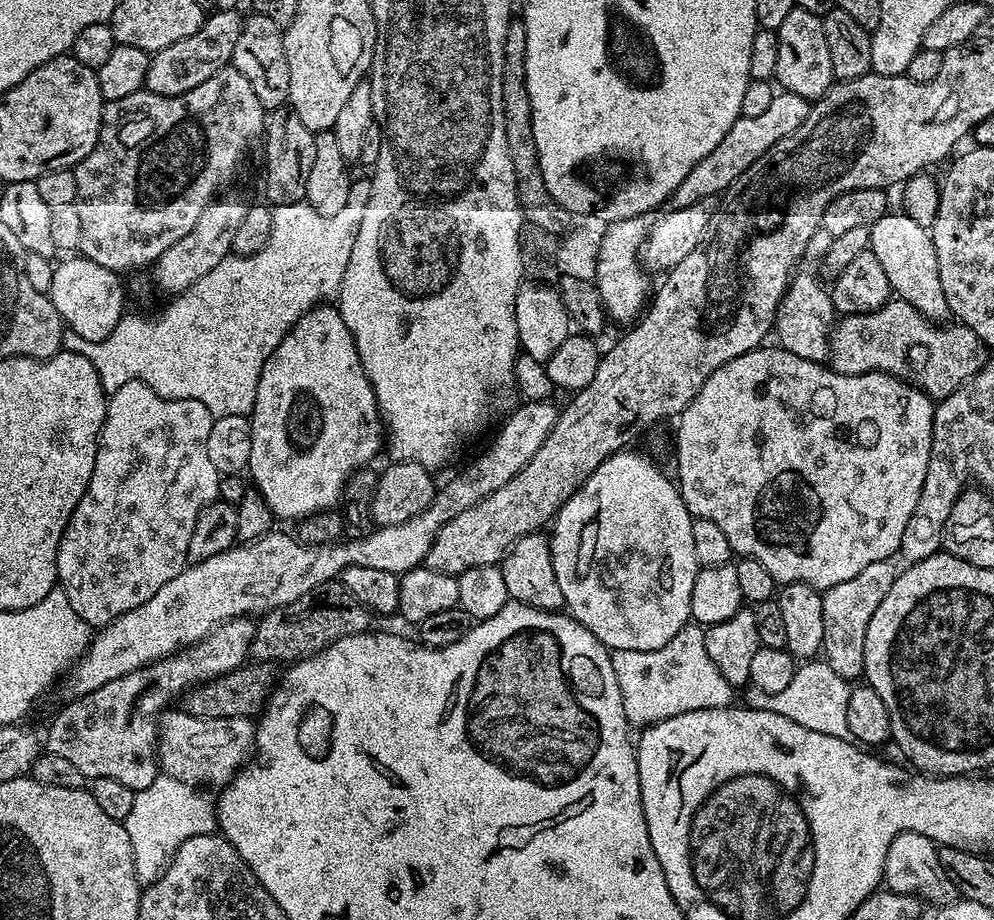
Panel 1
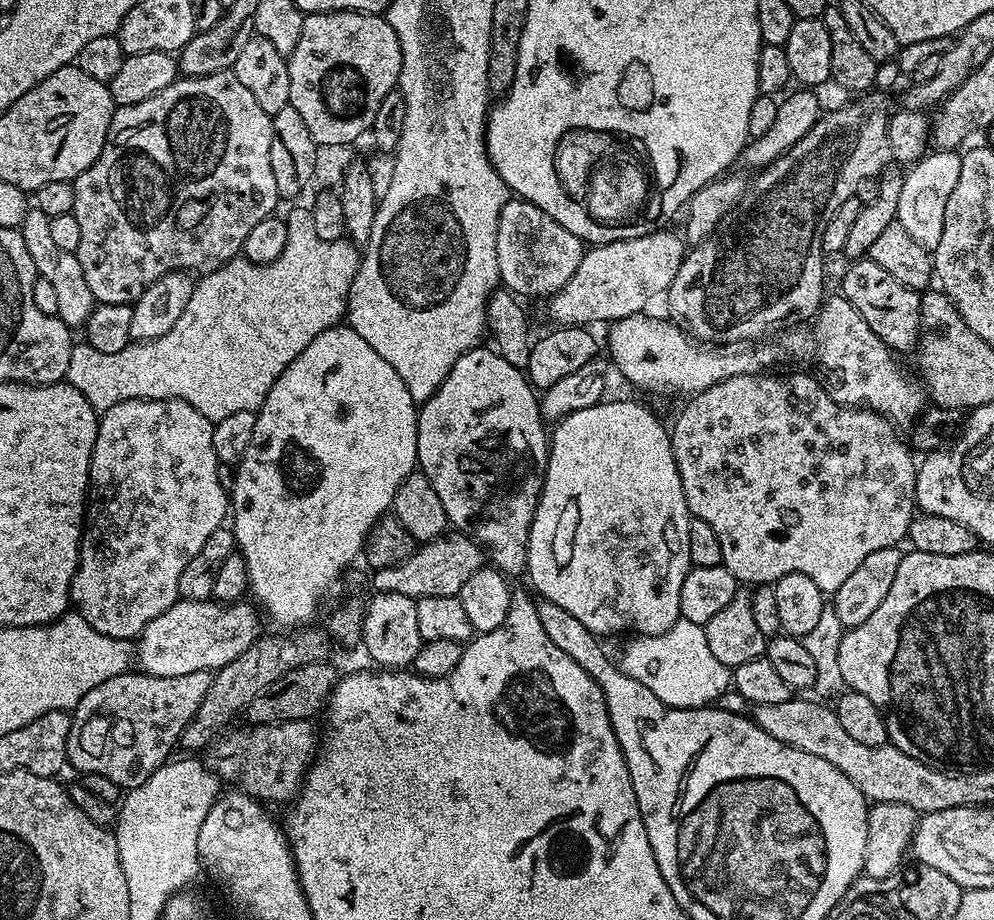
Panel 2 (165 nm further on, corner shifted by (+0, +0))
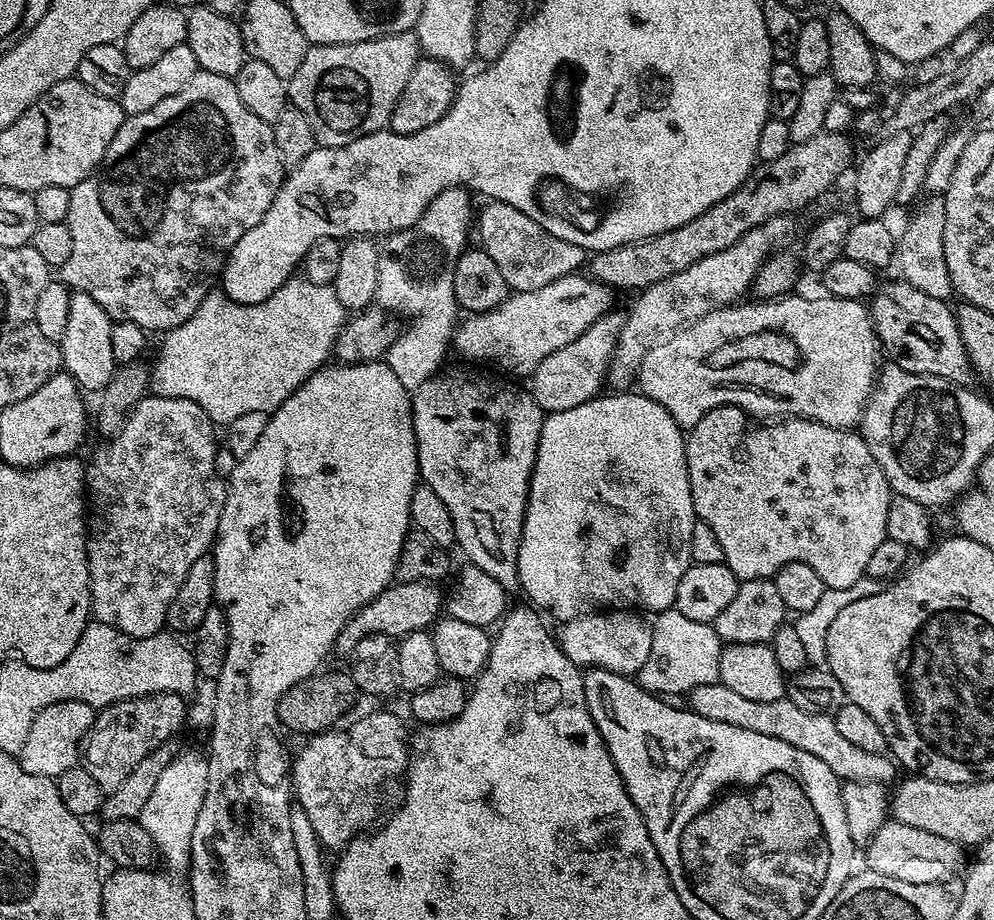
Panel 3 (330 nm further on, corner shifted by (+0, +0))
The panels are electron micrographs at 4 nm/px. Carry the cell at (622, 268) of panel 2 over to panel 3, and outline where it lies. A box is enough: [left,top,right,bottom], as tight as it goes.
[454,274,613,377]

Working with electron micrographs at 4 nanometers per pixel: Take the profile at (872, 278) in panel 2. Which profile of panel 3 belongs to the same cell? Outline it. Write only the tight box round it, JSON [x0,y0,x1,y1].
[870,278,973,384]

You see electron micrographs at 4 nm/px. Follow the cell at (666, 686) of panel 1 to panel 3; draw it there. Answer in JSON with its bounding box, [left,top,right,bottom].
[638,610,722,698]

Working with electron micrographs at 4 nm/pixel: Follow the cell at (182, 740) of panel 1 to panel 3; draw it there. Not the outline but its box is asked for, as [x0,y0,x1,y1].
[290,712,410,850]

